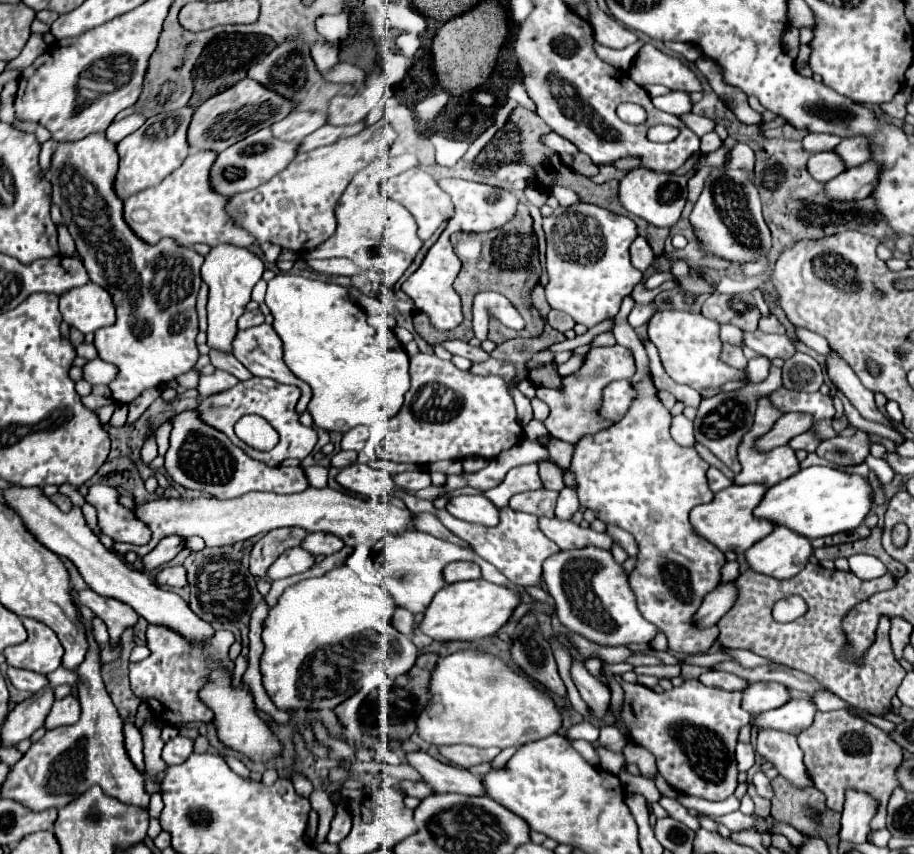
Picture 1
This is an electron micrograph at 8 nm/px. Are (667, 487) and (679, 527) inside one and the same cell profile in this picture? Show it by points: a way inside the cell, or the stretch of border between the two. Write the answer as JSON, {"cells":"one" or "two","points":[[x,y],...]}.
{"cells":"one","points":[[660,503],[675,524]]}

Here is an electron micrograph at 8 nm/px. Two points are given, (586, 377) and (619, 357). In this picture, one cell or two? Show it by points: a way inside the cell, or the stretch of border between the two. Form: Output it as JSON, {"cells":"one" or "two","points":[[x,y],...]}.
{"cells":"one","points":[[604,372]]}

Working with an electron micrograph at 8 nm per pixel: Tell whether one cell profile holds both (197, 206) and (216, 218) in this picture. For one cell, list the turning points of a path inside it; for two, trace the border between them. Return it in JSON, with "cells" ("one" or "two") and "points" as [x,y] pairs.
{"cells":"one","points":[[205,218]]}

